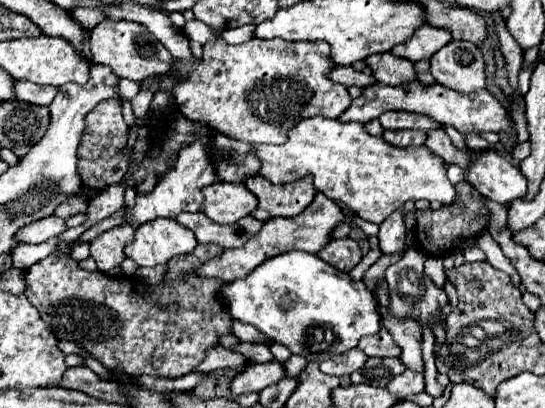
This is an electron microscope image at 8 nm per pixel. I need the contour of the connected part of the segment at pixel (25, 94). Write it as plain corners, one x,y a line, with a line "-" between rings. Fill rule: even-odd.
16,80
16,96
22,102
30,102
36,106
50,106
58,94
58,88
44,88
40,84
32,84
28,80

